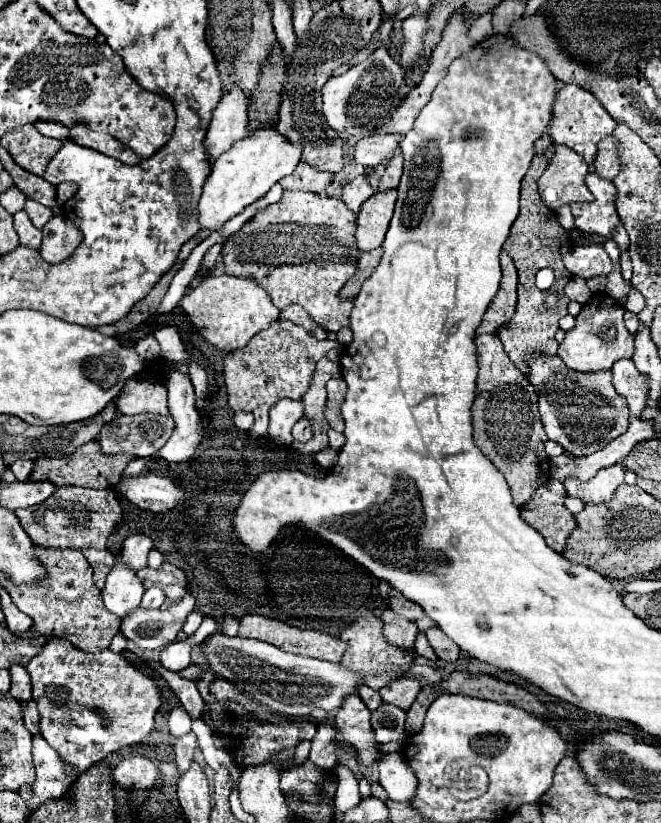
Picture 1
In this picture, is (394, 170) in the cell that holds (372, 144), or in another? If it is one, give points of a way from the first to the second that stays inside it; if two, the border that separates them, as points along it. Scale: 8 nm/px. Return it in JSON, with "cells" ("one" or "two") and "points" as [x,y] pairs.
{"cells":"two","points":[[380,173],[389,164],[389,161],[393,159],[395,155],[401,153]]}

